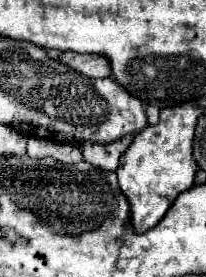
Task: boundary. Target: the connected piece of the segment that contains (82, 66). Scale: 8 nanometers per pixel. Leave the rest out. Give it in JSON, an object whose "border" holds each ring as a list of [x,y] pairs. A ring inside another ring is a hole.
{"border":[[[63,52],[59,58],[63,64],[73,70],[89,76],[89,78],[105,78],[111,76],[111,64],[107,64],[107,56],[95,54],[79,54],[79,52]]]}

